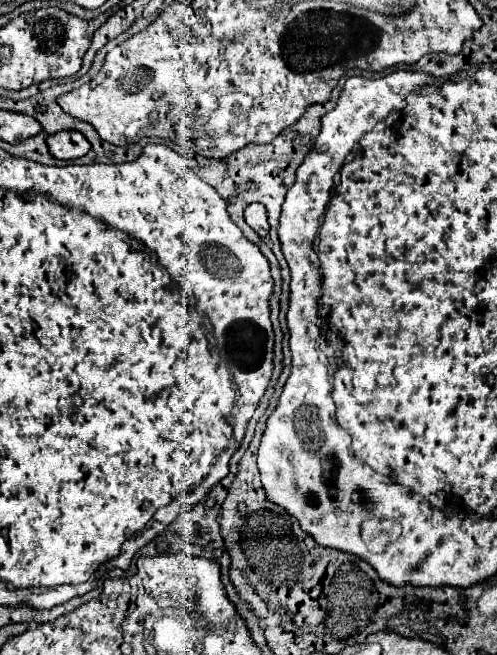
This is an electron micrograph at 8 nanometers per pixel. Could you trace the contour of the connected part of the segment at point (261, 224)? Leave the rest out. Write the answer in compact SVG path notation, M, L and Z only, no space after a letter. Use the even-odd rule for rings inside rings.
M249 204L245 208L245 222L259 234L267 236L269 232L269 222L267 222L267 210L263 204Z

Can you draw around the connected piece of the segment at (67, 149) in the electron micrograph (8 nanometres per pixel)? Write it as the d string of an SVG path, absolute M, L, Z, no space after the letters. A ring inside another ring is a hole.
M63 130L59 134L47 136L47 146L53 158L57 160L73 160L81 158L91 150L91 144L77 130Z

